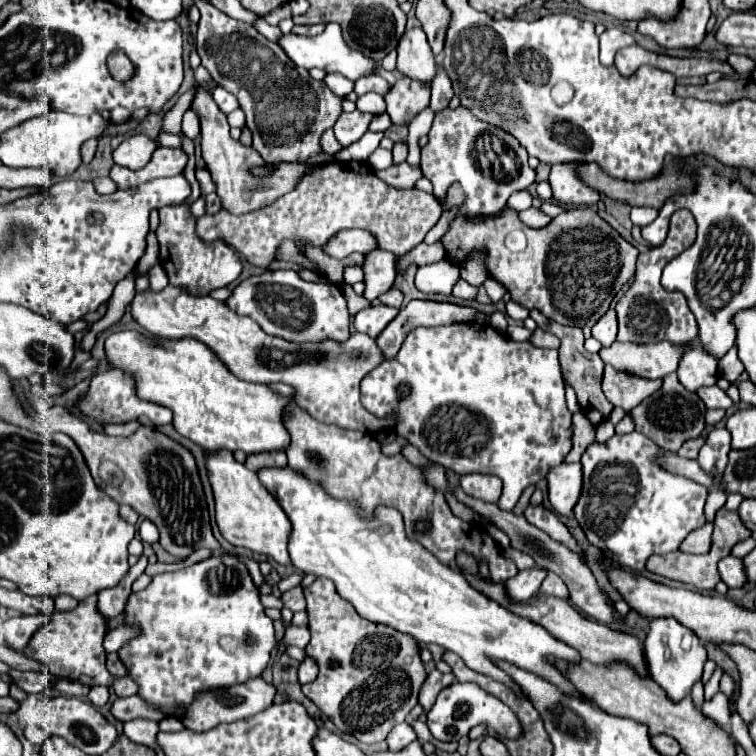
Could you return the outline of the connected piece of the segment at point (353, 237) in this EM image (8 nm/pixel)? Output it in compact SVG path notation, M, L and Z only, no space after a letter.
M347 230L347 232L339 232L339 236L331 240L331 246L327 244L327 248L323 250L333 258L347 258L353 252L369 254L377 248L379 244L369 230Z

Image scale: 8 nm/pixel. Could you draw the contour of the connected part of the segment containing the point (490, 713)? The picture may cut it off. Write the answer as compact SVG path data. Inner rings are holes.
M473 682L451 684L449 688L445 688L437 696L437 702L427 712L427 726L429 726L431 734L441 742L461 740L461 736L467 736L469 730L479 724L485 724L489 736L493 736L501 742L503 740L517 740L523 736L523 726L521 726L517 714L507 704L503 704L499 698L487 694L481 686L477 686Z

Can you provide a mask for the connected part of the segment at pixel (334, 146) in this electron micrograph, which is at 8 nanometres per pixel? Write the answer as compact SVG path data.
M333 130L323 132L323 136L321 136L321 148L323 148L323 152L327 152L329 156L333 156L333 154L337 154L337 152L341 150L341 144L337 142Z

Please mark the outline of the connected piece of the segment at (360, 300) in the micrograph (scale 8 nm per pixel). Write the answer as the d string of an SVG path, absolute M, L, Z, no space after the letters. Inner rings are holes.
M343 284L340 288L341 292L343 292L343 296L347 298L347 304L349 304L349 312L351 312L351 316L355 316L359 310L371 306L371 302L369 302L367 298L363 298L363 296L357 296L349 284Z

